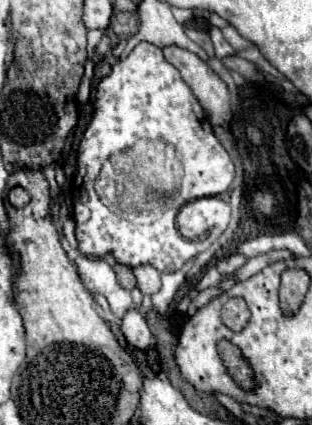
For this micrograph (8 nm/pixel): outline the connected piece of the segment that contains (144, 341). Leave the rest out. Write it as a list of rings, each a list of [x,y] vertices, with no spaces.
[[[129,310],[123,316],[121,332],[123,332],[125,340],[129,342],[129,346],[133,346],[133,348],[147,350],[151,344],[151,330],[145,322],[145,316],[139,310]]]

